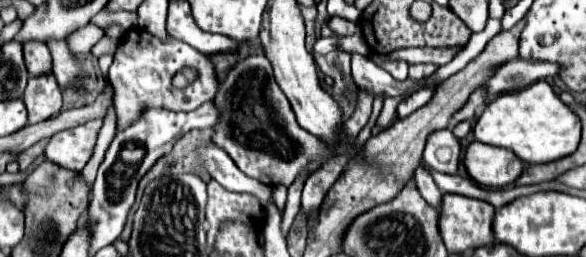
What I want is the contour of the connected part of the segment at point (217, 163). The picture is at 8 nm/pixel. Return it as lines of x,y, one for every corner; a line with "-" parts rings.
201,146
199,154
203,158
203,166
209,170
209,174
227,190
231,192
247,192
259,198
259,202
263,204
263,208
267,208
269,200
271,200
271,186
253,180
249,176
245,176
235,162
227,156
227,152
219,150
217,146

